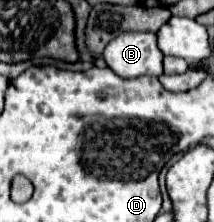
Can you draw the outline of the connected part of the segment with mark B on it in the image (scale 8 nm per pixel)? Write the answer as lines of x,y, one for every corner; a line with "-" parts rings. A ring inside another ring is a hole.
126,32
118,34
104,50
106,64
122,78
134,76
160,76
164,72
164,54
158,50
154,32

